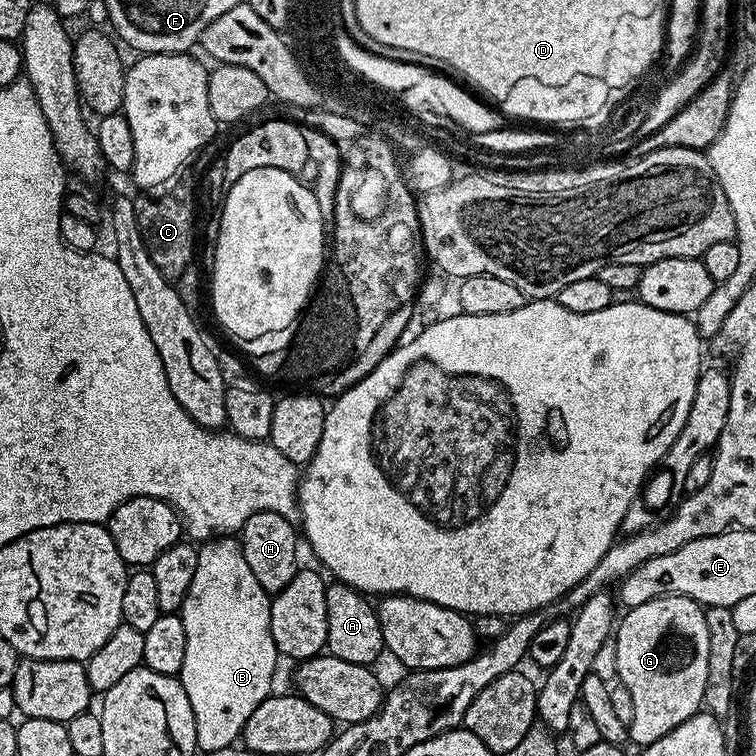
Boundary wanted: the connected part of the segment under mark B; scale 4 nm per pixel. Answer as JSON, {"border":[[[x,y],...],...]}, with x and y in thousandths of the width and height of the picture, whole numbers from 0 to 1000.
{"border":[[[311,708],[287,709],[263,721],[262,749],[257,749],[257,765],[235,813],[246,828],[246,876],[241,876],[235,898],[257,939],[261,991],[272,997],[278,992],[306,989],[319,978],[325,950],[331,950],[361,914],[360,893],[368,874],[362,844],[357,839],[357,786],[341,775],[341,765],[336,765],[336,754],[325,745]]]}

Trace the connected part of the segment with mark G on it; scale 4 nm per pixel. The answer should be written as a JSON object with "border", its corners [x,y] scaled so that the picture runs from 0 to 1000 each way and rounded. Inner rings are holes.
{"border":[[[880,786],[865,791],[860,796],[849,796],[849,802],[839,802],[829,806],[819,816],[817,829],[812,836],[812,852],[815,847],[815,889],[820,893],[820,899],[825,903],[825,910],[831,914],[831,921],[836,925],[836,952],[831,958],[831,978],[839,985],[856,987],[870,981],[870,976],[876,976],[881,971],[886,971],[886,966],[892,966],[892,960],[902,960],[902,955],[907,955],[907,950],[913,950],[921,942],[927,940],[931,930],[931,919],[934,918],[934,885],[939,876],[939,839],[934,835],[934,817],[931,816],[931,804],[915,794],[911,788],[896,788],[893,786]]]}

